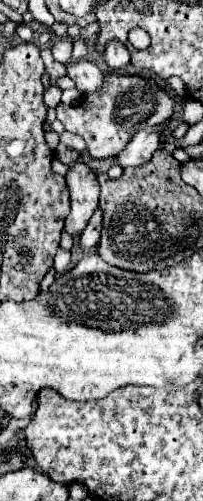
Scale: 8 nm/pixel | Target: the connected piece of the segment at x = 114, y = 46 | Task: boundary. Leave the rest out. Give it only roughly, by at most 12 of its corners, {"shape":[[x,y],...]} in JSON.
{"shape":[[112,41],[104,49],[110,69],[124,69],[130,53],[120,41]]}

